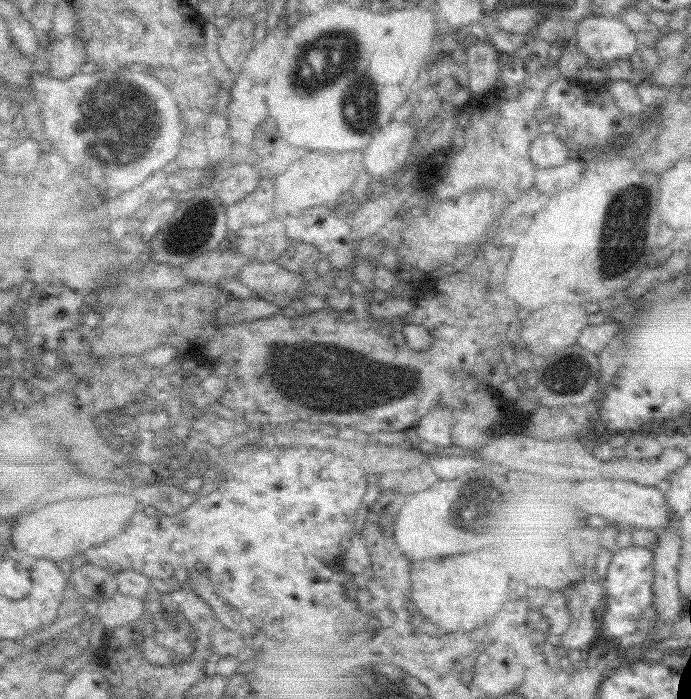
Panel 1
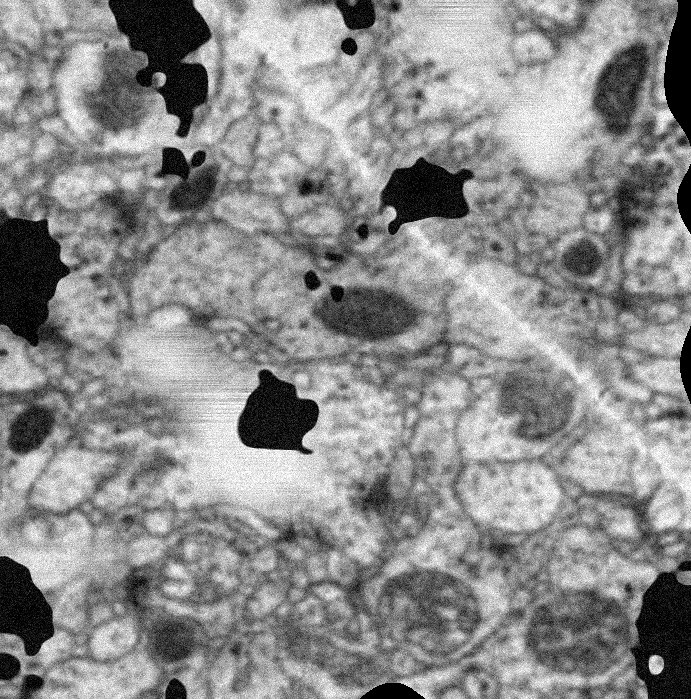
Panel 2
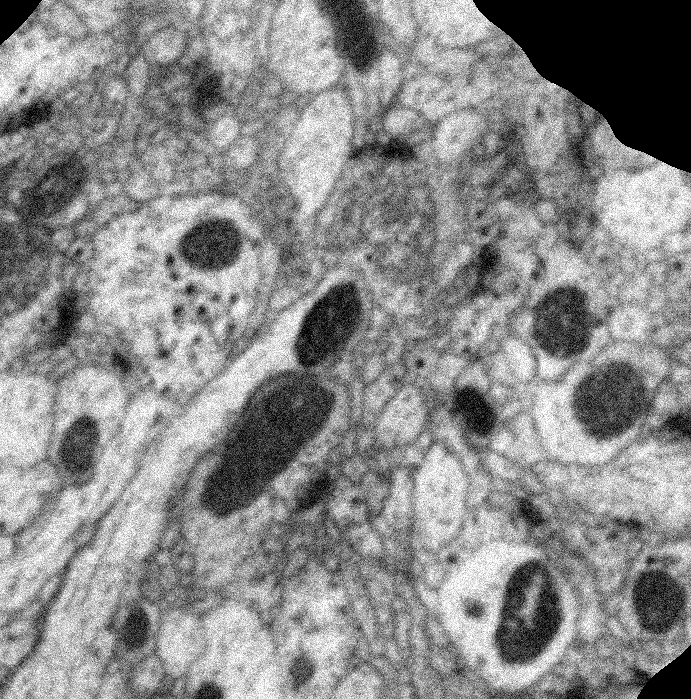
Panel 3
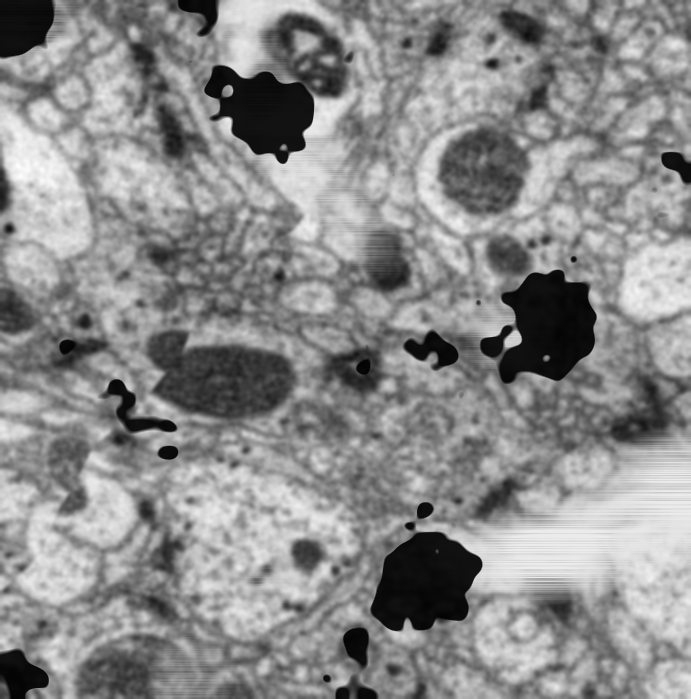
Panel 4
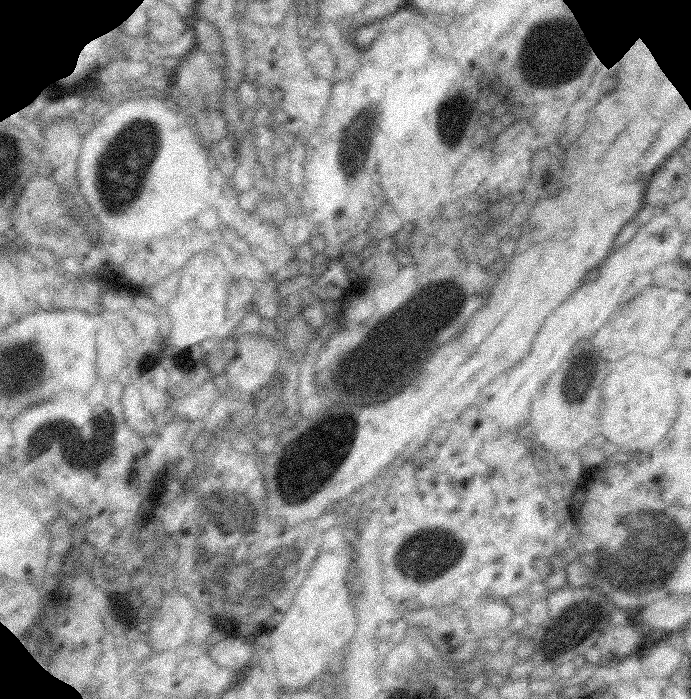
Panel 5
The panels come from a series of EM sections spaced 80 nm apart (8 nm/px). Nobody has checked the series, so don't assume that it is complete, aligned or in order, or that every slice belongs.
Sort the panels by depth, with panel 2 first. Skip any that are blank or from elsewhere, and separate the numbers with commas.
2, 1, 4, 3, 5

